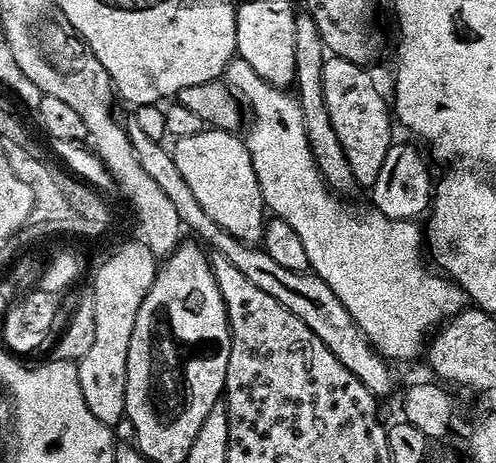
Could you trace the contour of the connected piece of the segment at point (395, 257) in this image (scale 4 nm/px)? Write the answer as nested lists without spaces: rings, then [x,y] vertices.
[[[235,59],[227,65],[224,82],[226,87],[237,97],[241,108],[246,111],[250,109],[250,126],[247,127],[246,133],[244,132],[244,140],[248,151],[252,155],[256,179],[260,183],[262,204],[266,206],[267,210],[273,216],[279,217],[284,223],[288,223],[288,227],[292,227],[292,231],[296,231],[296,235],[300,235],[300,243],[304,243],[304,252],[308,254],[310,269],[317,277],[324,279],[324,283],[328,283],[328,287],[332,287],[332,291],[336,291],[336,299],[340,299],[340,303],[344,303],[344,307],[348,307],[352,319],[356,319],[360,331],[366,336],[367,341],[374,346],[374,352],[381,353],[383,357],[394,363],[397,363],[397,361],[410,361],[417,353],[419,356],[423,352],[424,346],[427,344],[431,334],[447,319],[455,317],[458,313],[462,312],[468,301],[465,291],[456,282],[451,281],[449,277],[443,275],[441,272],[435,271],[428,264],[427,258],[424,256],[423,226],[417,220],[393,221],[385,217],[379,209],[373,207],[357,209],[356,206],[349,205],[346,202],[349,200],[343,199],[339,194],[328,188],[326,180],[322,178],[320,171],[316,167],[316,163],[312,159],[312,151],[308,147],[308,135],[304,131],[304,115],[300,111],[300,103],[293,92],[285,89],[277,89],[272,83],[260,79],[260,75],[256,75],[256,71],[252,71],[252,67],[248,67],[248,63],[244,63],[240,59]]]

